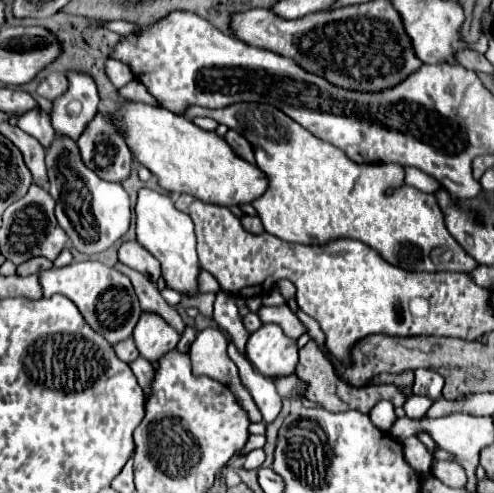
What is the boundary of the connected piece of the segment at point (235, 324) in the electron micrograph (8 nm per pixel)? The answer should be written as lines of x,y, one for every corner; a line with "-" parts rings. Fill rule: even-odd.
225,291
217,293
213,319
223,331
227,331
231,335
231,341
235,343
239,353
245,353
245,343
247,343
249,333
245,331
245,327
241,323
241,315
239,315
237,305
235,305
235,295
225,293

